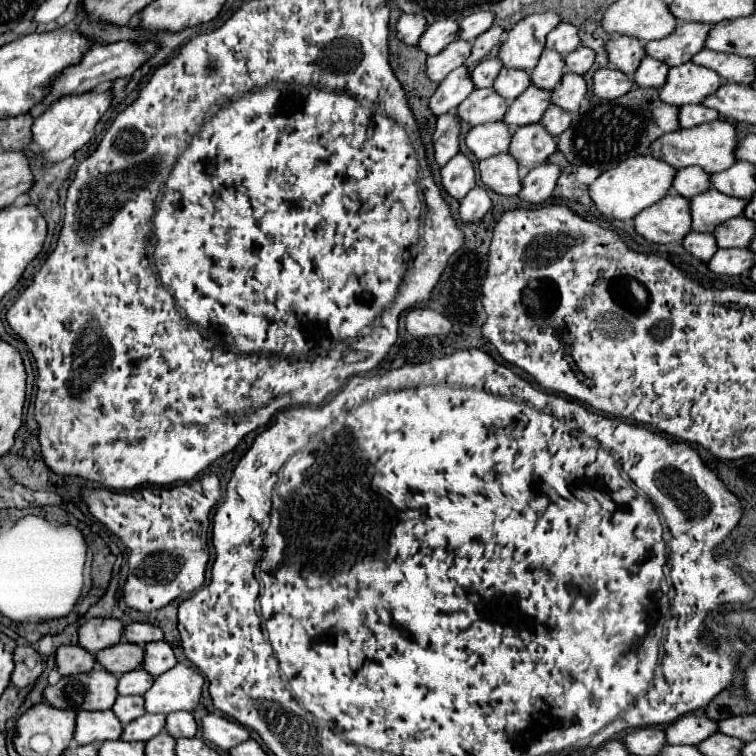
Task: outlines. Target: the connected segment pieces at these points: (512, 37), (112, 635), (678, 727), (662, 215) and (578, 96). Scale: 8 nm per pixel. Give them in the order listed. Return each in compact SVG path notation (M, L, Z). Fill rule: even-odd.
M534 13L518 21L500 45L498 59L506 69L532 71L544 51L544 37L560 23L556 13Z
M88 619L78 627L78 643L94 655L100 649L116 645L120 641L120 629L124 629L124 623L118 619Z
M684 715L672 725L668 725L664 733L666 733L666 743L670 745L698 745L700 741L704 741L704 737L716 733L716 721L710 721L706 717Z
M666 195L652 207L644 209L634 217L634 229L650 243L672 243L682 241L690 233L688 221L688 199Z
M564 73L564 77L560 81L560 87L552 89L550 103L558 105L560 109L564 109L568 113L572 113L572 111L576 111L580 107L586 93L588 93L588 87L586 87L586 81L584 81L582 75Z

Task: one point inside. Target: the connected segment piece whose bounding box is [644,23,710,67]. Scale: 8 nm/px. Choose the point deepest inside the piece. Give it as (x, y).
(687, 39)

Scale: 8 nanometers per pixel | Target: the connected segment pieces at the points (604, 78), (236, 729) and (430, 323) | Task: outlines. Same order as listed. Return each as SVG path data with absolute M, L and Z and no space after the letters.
M598 69L592 77L592 93L594 97L602 97L602 99L616 99L622 97L624 93L628 93L628 89L632 89L632 79L624 73L620 73L618 69Z
M210 713L202 719L202 737L208 743L214 743L226 751L226 749L232 749L238 743L250 739L250 733L246 727L242 727L226 717Z
M414 307L406 315L406 331L414 337L444 335L450 331L450 323L444 315L432 311L430 307Z

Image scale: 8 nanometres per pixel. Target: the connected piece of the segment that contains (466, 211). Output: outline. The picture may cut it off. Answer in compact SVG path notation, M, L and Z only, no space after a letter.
M474 187L462 201L460 201L460 209L458 215L464 223L476 223L484 217L484 213L492 207L492 201L486 193L486 189L482 187Z

